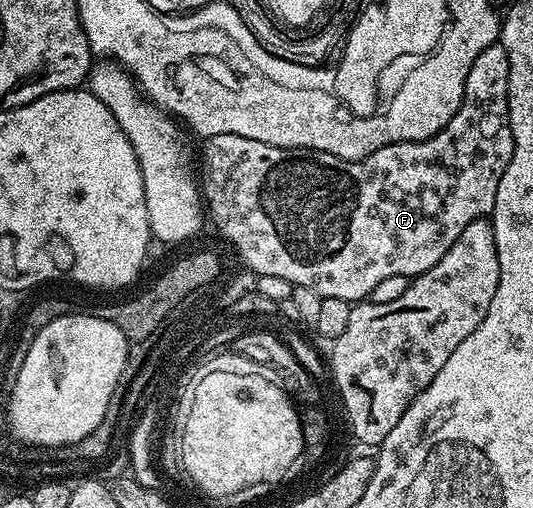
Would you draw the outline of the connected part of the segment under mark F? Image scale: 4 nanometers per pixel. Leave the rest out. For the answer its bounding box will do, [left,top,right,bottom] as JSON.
[201,40,515,304]

